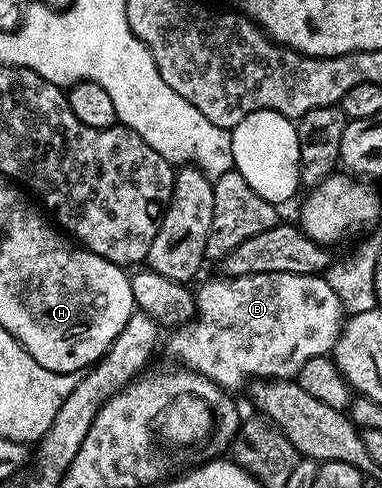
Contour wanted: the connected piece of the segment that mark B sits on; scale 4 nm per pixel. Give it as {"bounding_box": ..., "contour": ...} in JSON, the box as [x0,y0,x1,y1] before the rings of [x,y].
{"bounding_box":[168,272,346,392],"contour":[[[266,272],[258,276],[215,277],[195,291],[196,312],[192,321],[179,327],[168,342],[169,352],[180,361],[177,363],[181,367],[206,376],[225,392],[237,392],[244,386],[244,374],[248,380],[292,380],[306,360],[322,358],[335,351],[346,311],[323,276]]]}

